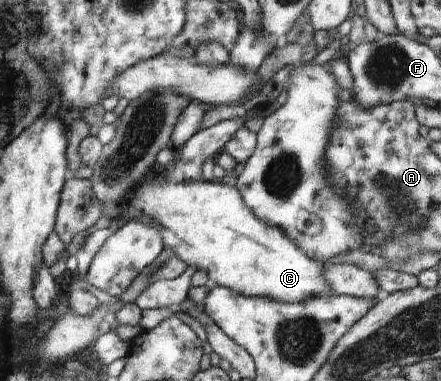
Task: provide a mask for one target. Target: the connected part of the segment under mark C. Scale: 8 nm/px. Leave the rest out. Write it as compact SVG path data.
M169 175L154 177L135 191L135 197L121 209L120 217L157 225L165 249L171 249L188 266L205 271L215 286L227 287L243 297L269 297L281 303L299 303L309 297L334 294L325 274L326 263L313 261L282 230L259 221L233 185L203 179L175 183Z

